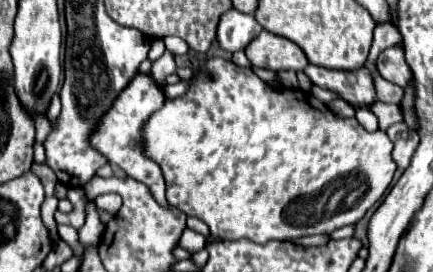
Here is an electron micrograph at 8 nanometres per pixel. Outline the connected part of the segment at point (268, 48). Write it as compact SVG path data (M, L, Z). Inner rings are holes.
M261 31L259 37L251 45L247 45L245 55L253 67L273 71L287 71L287 69L303 71L305 65L309 63L305 53L289 39L265 31Z

